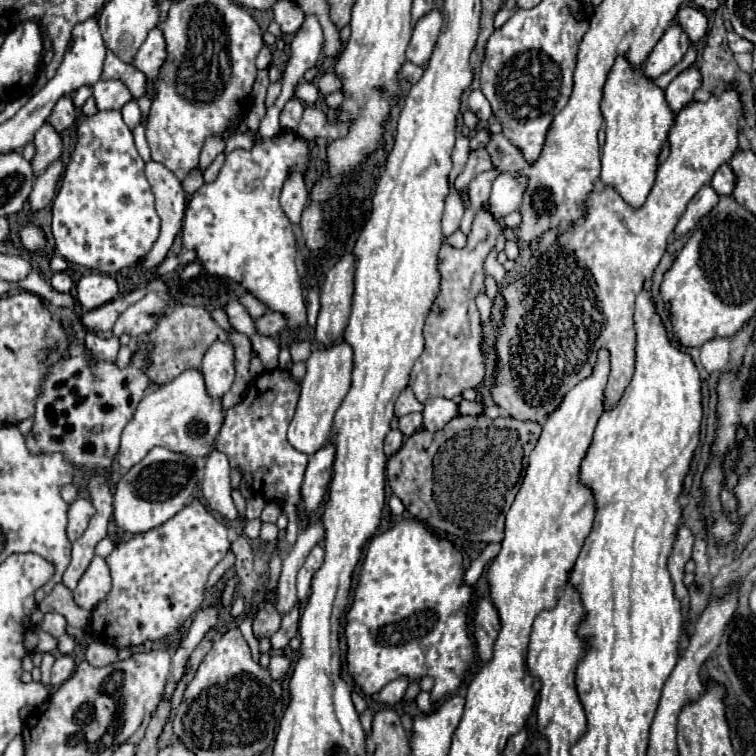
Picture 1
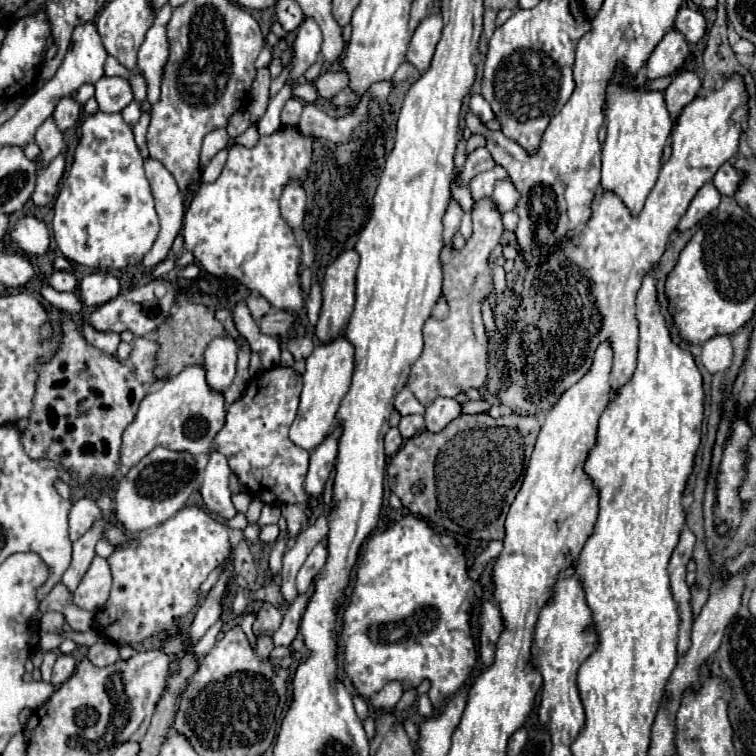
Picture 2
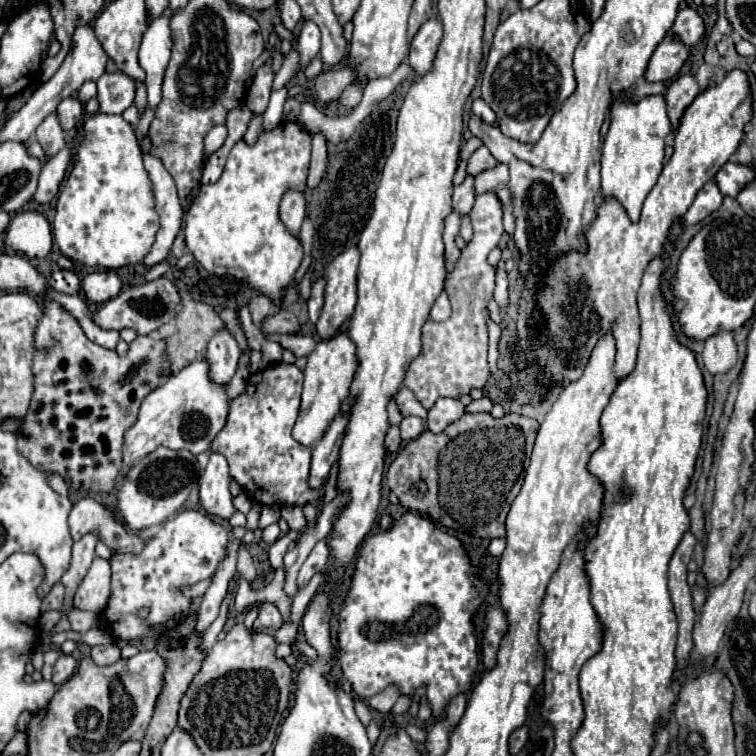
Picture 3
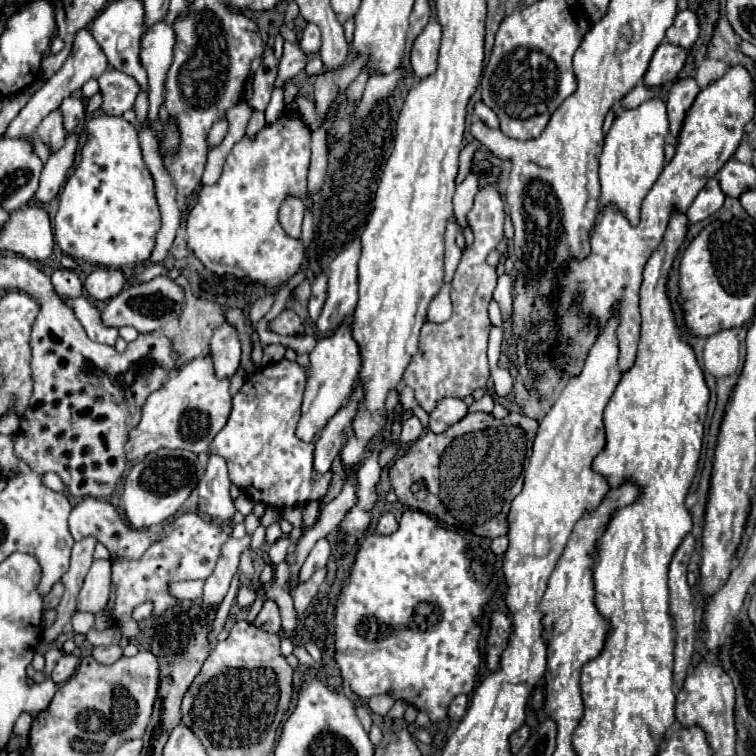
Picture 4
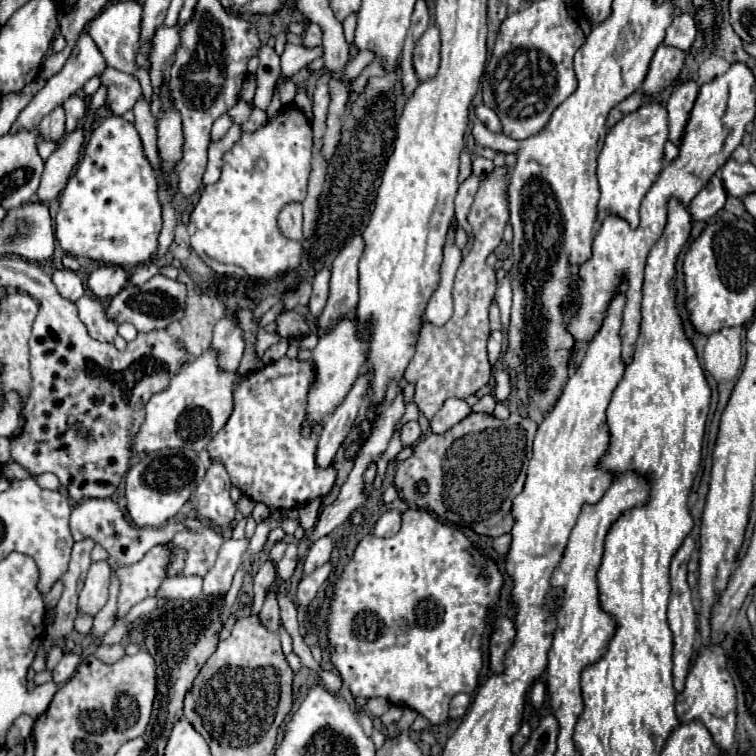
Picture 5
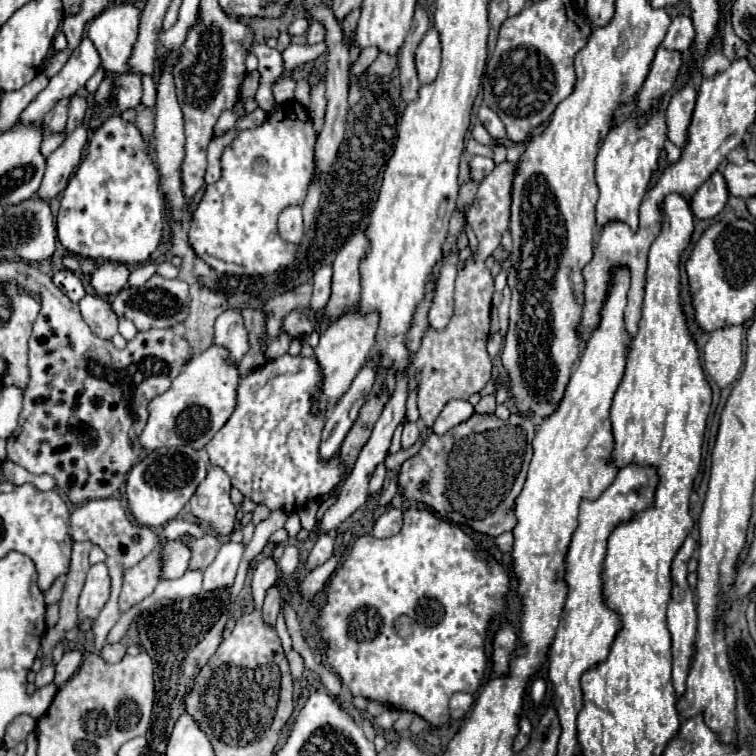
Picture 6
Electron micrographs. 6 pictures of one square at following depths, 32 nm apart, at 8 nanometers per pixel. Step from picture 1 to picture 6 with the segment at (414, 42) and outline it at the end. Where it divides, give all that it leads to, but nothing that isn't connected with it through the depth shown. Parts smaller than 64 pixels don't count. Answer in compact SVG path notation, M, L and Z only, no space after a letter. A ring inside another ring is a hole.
M430 28L416 48L416 70L420 84L432 84L440 70L440 40L436 28Z

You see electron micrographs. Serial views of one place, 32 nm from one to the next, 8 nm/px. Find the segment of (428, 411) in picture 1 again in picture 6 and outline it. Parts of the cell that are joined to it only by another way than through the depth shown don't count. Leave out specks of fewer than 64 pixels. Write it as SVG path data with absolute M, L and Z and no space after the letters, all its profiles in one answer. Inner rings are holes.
M450 400L444 410L440 412L440 416L436 418L432 430L436 434L444 434L448 430L452 430L454 426L458 426L460 422L468 420L470 416L474 416L474 406L468 400Z

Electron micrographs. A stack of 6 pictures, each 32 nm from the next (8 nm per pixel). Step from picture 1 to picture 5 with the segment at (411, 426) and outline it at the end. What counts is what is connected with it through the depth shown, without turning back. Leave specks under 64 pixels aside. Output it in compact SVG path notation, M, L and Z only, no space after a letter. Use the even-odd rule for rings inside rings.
M406 422L402 426L402 446L408 448L408 446L416 444L418 438L420 438L420 426L418 426L418 422Z

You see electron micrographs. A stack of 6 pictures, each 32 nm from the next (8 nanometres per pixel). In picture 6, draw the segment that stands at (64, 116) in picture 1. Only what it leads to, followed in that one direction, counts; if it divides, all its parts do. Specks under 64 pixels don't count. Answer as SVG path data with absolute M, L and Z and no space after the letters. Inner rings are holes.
M74 95L68 105L68 119L66 124L66 132L70 134L78 124L82 124L84 120L88 102L84 97Z

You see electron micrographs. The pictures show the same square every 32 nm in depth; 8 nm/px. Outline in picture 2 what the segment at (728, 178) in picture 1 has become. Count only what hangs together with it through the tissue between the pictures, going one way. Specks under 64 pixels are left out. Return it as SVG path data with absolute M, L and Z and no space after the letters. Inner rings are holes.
M726 162L716 172L714 186L722 196L734 196L736 188L740 186L740 180L744 180L744 172L736 172L736 168L732 168L732 162Z

